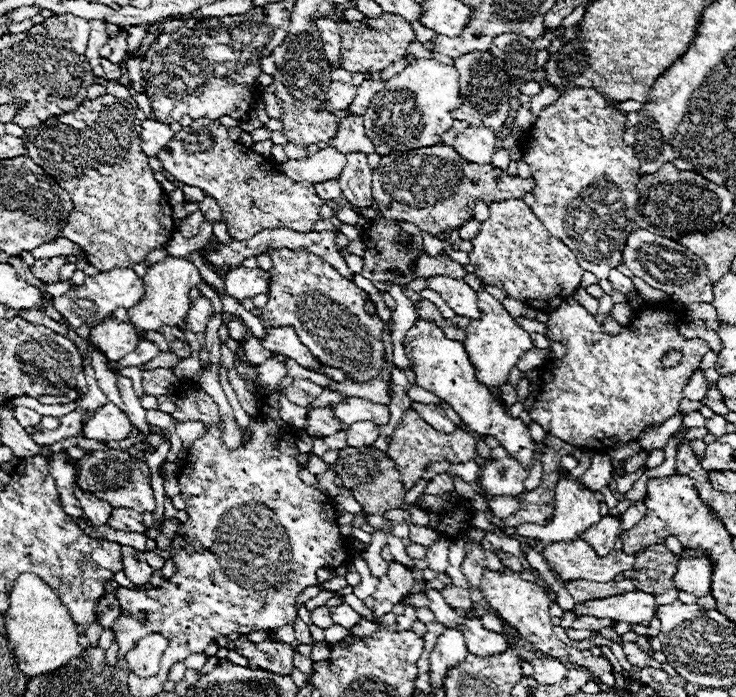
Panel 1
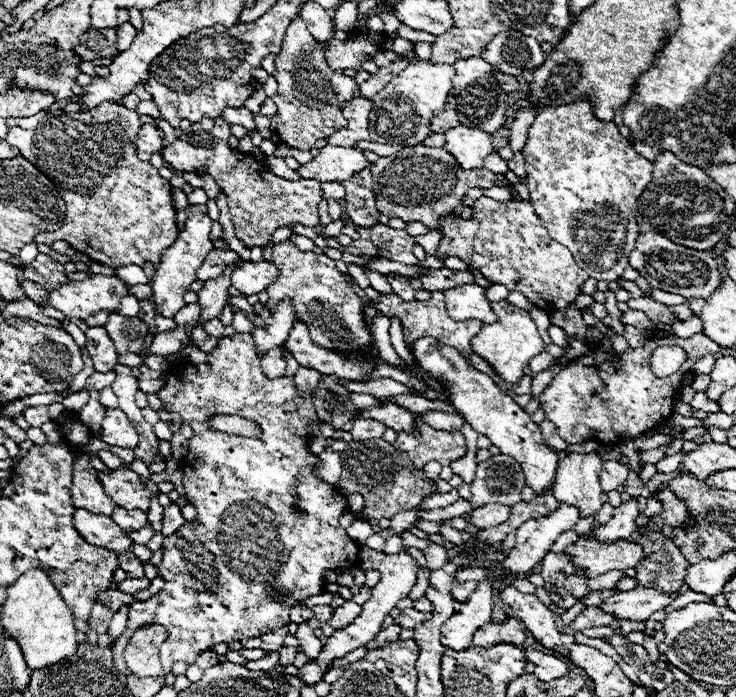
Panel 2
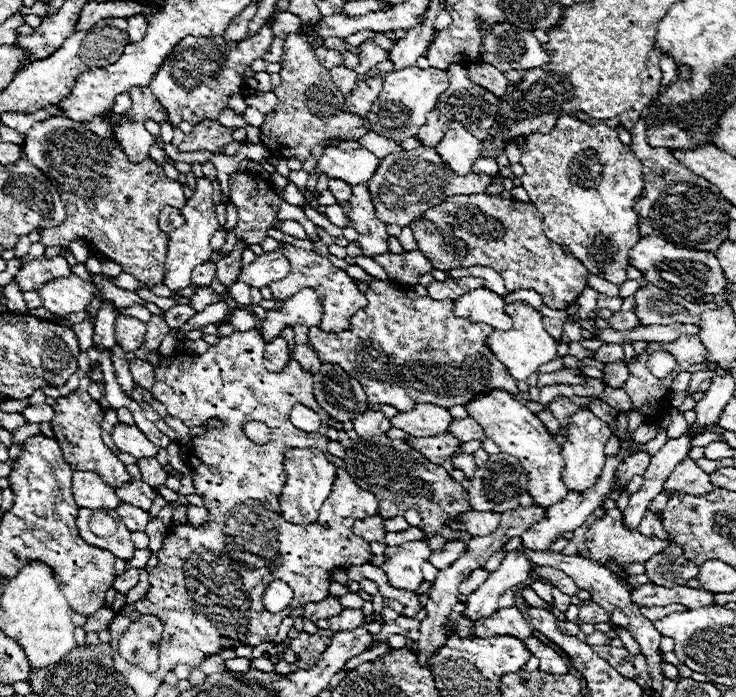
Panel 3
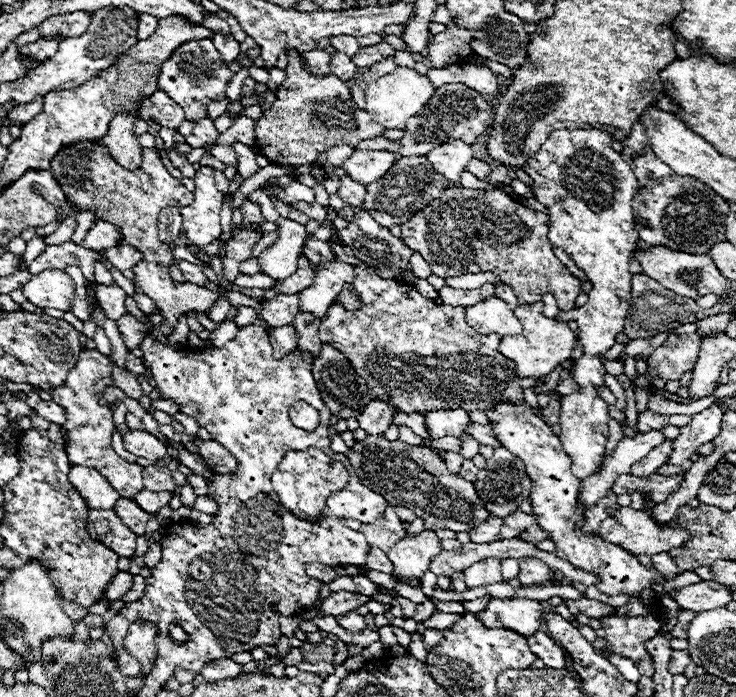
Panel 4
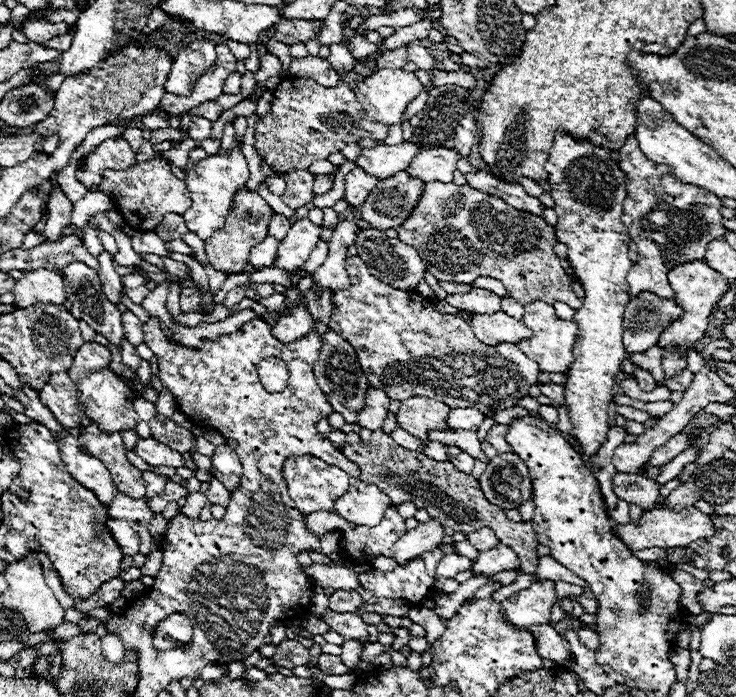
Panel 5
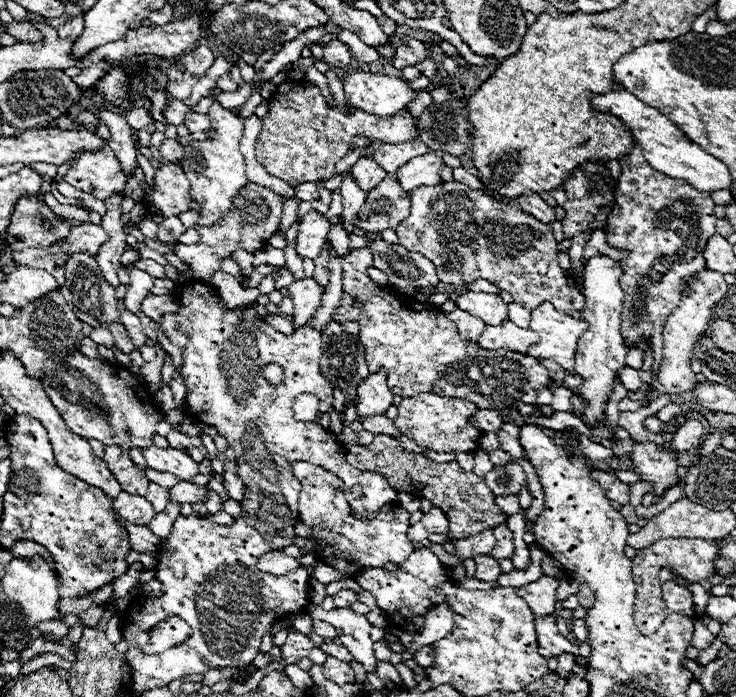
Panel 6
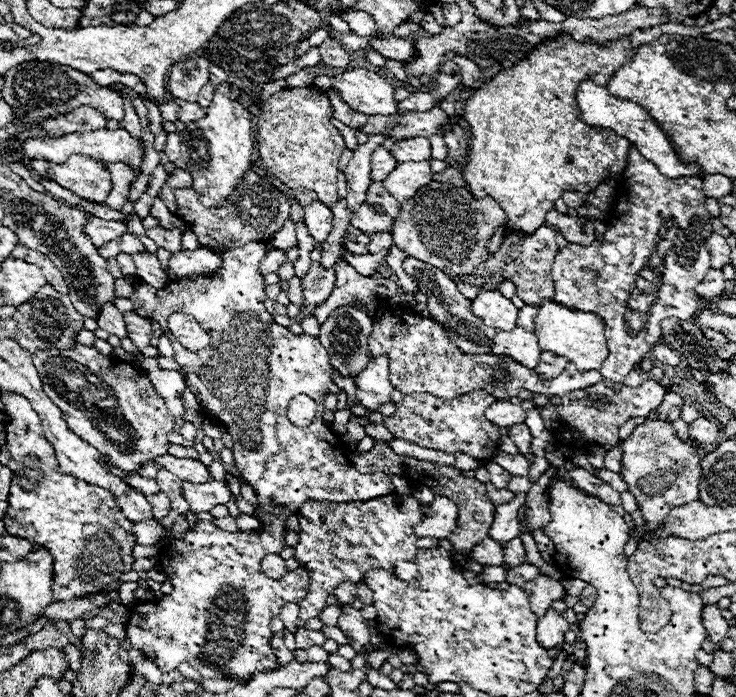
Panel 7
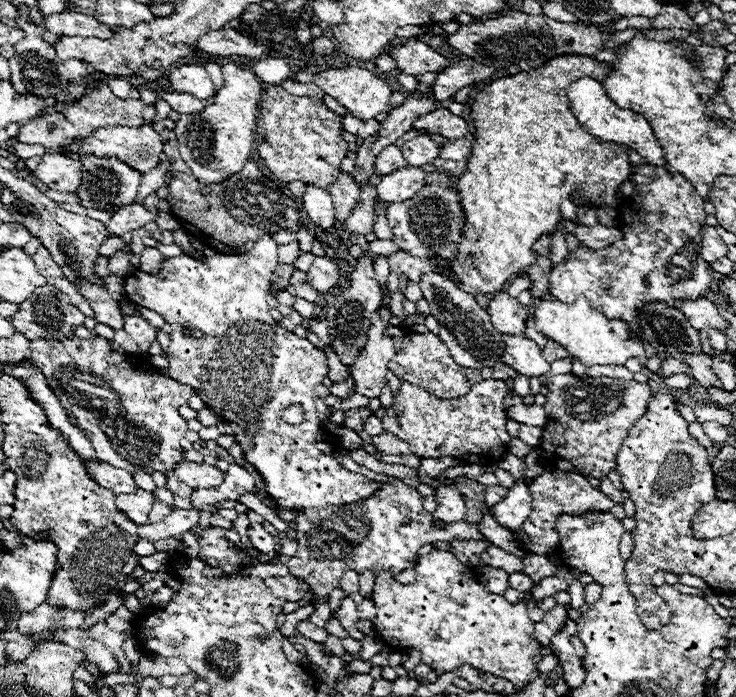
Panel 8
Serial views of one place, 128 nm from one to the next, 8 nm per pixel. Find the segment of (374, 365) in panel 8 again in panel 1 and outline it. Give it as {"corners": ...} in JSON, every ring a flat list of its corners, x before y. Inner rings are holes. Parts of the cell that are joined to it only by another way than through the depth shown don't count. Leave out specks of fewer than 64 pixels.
{"corners":[[352,424,346,432,346,444,352,448,370,446,380,436,380,428,374,424]]}

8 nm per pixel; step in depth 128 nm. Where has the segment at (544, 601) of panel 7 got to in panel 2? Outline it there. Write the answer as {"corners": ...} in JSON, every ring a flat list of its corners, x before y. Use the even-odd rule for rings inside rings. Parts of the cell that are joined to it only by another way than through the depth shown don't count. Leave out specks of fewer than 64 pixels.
{"corners":[[506,618,502,624,484,624,476,630,472,636,472,646,480,646,480,648,490,648,496,644,515,644,520,646,526,640,526,628,514,620,514,618]]}

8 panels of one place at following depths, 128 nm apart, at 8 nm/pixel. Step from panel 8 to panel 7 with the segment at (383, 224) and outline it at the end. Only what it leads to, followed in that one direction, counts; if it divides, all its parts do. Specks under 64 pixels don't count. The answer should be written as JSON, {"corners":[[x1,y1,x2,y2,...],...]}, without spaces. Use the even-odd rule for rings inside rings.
{"corners":[[390,232,374,234,368,243,369,252,374,254,374,252,379,252,381,249,389,248,393,243,394,241]]}

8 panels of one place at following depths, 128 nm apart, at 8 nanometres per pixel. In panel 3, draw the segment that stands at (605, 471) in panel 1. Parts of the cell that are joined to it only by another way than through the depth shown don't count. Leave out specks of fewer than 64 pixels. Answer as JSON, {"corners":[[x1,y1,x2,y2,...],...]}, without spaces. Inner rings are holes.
{"corners":[[638,452,636,456,628,456,616,470,616,480,614,480,614,490,616,488,626,488,630,478,634,474,644,474,644,470,650,464,650,456,646,452]]}

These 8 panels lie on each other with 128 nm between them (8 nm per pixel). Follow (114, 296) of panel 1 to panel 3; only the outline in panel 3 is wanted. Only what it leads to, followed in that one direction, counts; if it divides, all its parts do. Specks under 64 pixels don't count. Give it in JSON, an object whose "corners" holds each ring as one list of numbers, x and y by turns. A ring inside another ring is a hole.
{"corners":[[74,274,68,278,52,280,44,284,40,292,42,306,54,314,72,314,72,312,84,312,88,304,94,300,94,296,100,296,100,288,94,282,86,282]]}

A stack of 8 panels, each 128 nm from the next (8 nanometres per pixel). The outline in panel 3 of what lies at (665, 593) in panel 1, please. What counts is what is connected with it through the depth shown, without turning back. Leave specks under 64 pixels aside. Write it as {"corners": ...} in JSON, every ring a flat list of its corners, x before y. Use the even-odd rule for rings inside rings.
{"corners":[[646,512,644,520,642,520,640,526,638,526,638,532,644,534,644,536,656,536,656,538,660,538,660,540,670,540,668,532,664,532,662,522,658,520,658,516,656,516,654,512],[670,542,664,552,652,556,652,560,646,560,644,568,650,582,664,588,684,586,690,578,698,576,698,566,686,560,684,552,674,542]]}

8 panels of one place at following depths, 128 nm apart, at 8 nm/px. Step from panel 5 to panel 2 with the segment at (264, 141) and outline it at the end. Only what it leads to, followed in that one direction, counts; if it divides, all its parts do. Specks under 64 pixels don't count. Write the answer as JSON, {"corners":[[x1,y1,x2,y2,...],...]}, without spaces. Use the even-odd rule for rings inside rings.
{"corners":[[296,16,296,20,288,26,284,44,276,56,276,74,278,80,278,92,276,92,276,106,278,112,272,116,272,126,280,142,286,142,292,148,298,150,310,150,316,140,332,136,332,132,338,132,344,128,346,120,342,116,340,104,332,96,332,78,334,70,328,66,322,46,312,38,306,24]]}

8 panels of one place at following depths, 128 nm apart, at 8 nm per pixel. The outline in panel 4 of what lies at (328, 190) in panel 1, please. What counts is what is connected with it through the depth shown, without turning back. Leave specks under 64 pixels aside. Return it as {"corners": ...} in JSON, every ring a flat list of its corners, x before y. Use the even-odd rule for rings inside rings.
{"corners":[[342,176,342,178,340,178,338,196,340,196,346,204,350,204,350,206,354,206,354,208,360,208,362,202,364,202,364,196,366,196,366,188,360,186,360,184,356,184,354,180,348,180,348,176]]}

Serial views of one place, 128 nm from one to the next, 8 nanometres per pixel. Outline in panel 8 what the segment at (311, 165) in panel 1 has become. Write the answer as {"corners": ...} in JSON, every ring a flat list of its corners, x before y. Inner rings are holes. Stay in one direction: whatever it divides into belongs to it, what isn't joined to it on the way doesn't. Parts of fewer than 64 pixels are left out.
{"corners":[[426,134,416,136,414,140,404,142,404,146,400,148,402,156,408,164,416,164,416,166,424,166,424,164,432,164,434,158,438,156,440,148,434,144,434,140]]}

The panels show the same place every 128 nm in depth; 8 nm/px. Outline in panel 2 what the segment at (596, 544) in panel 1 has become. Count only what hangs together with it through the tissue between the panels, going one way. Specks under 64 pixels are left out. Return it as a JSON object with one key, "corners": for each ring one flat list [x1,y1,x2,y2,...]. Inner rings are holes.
{"corners":[[630,498,630,502,624,502,618,508,614,508,614,516,606,524,594,526,588,534,592,534,600,542,626,540,628,536,632,536,632,532,638,530,638,526,634,524,636,516,638,516,638,502,636,498],[576,530,562,532,562,534,556,538,556,542,552,544,550,552,564,552,564,548,566,548,568,544,572,544,572,542,576,542,576,540,580,540,580,538,582,538,582,536,580,536,580,534,576,534]]}

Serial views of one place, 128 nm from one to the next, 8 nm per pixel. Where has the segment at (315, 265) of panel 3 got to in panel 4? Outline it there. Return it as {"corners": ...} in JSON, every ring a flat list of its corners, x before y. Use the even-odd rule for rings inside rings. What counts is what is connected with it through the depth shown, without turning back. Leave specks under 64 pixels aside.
{"corners":[[302,256,302,258,298,260,298,270,296,270,296,274,288,276,288,280,278,280,278,282,272,286,272,290,274,290,276,294,296,294,296,292,308,288,308,286,314,282,314,274,316,274,316,266,310,266,308,258],[344,284,344,288,342,288,342,292,336,296,336,300,334,302,340,302,346,310,358,310,358,306,360,306,360,298,356,296,356,292,354,292,354,286,352,284]]}

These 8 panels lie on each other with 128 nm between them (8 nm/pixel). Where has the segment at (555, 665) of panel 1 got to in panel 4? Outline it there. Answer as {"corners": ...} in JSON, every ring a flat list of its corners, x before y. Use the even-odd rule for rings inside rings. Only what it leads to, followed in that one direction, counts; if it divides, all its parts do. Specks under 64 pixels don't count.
{"corners":[[536,632,528,636,528,646,540,660,544,660,546,668,556,668,556,670,566,668,564,650,546,632]]}

